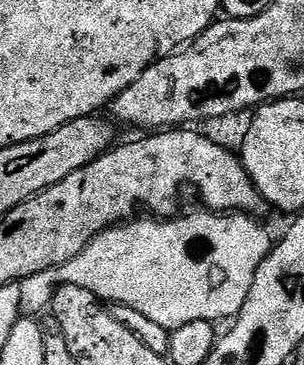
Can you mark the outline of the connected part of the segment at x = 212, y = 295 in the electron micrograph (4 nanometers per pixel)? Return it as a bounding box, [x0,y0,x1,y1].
[20,212,266,332]

